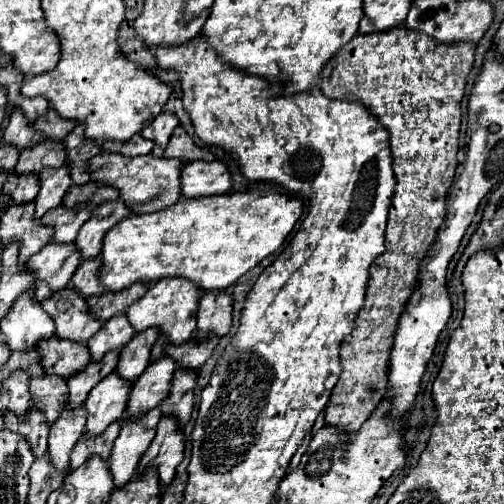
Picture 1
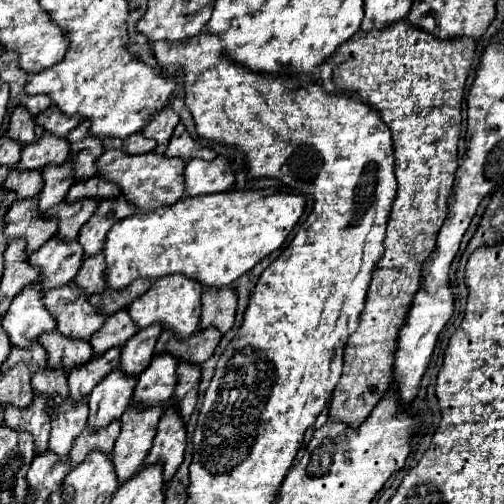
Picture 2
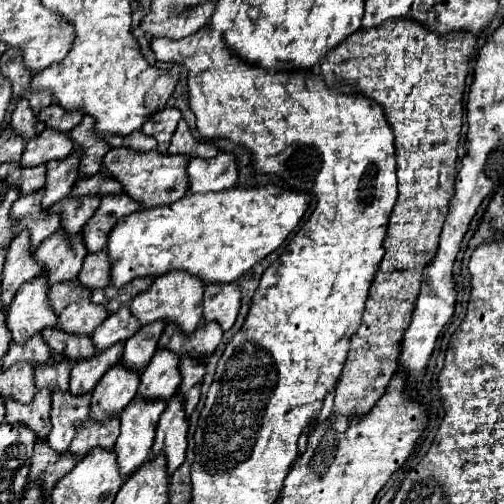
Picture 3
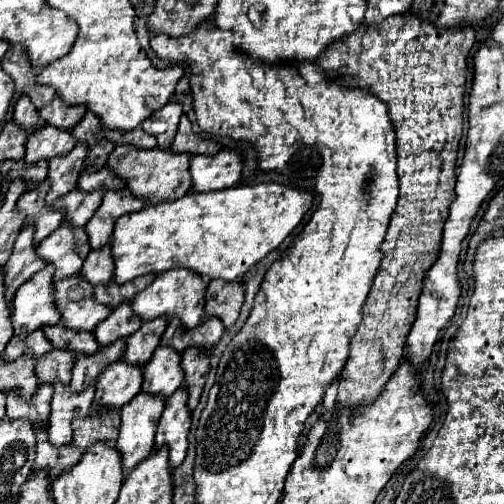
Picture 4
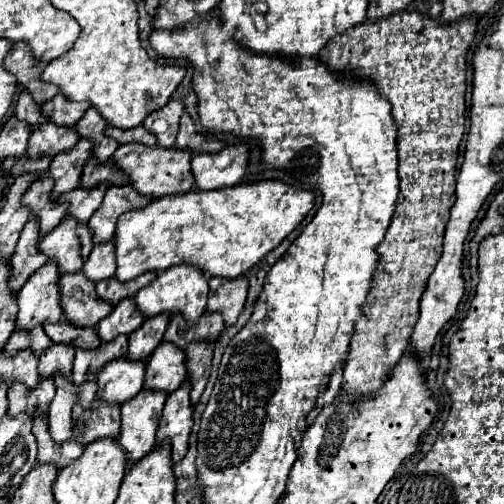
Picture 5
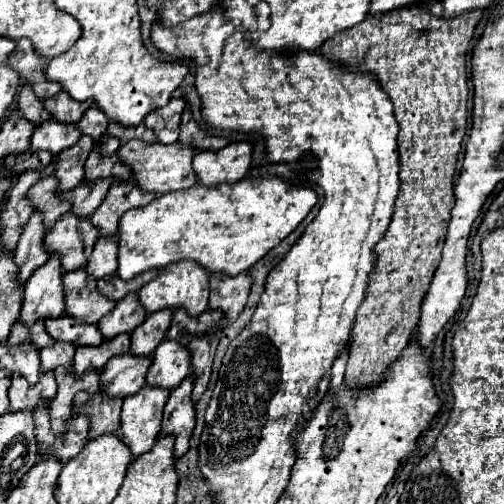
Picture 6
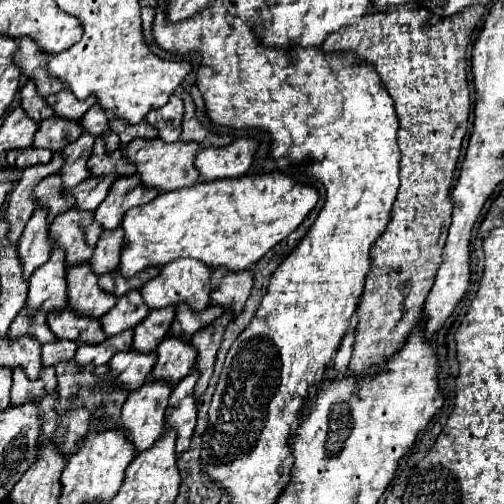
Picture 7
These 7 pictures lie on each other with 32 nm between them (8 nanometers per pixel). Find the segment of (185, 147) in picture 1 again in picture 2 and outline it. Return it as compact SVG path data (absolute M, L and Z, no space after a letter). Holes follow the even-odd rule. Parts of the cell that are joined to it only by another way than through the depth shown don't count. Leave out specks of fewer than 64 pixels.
M180 122L172 134L172 140L168 144L166 156L180 156L184 160L192 160L192 158L202 158L202 160L212 160L216 158L216 152L210 146L204 146L200 142L196 142L186 126Z

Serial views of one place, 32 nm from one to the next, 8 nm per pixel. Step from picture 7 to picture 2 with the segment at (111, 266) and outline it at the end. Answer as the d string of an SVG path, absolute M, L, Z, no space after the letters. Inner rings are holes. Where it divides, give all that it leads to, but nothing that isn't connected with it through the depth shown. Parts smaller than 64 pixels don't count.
M100 252L96 256L86 256L80 272L74 278L74 282L76 282L76 286L86 290L88 294L104 292L106 290L106 284L104 284L104 252Z

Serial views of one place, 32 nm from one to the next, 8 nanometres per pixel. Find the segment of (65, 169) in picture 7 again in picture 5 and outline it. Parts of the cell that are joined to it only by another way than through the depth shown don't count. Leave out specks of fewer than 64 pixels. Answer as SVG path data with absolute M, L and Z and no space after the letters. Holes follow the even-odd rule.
M78 140L78 144L66 152L60 152L52 158L50 164L50 176L56 182L54 188L54 198L58 198L60 194L76 188L80 184L80 176L82 176L82 168L90 156L92 146L88 144L88 140Z

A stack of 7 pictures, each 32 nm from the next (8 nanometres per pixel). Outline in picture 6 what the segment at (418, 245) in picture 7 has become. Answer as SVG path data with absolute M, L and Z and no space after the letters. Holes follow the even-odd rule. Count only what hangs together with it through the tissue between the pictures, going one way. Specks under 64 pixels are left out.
M416 6L398 8L396 12L386 12L384 16L366 16L360 24L348 28L348 32L330 36L320 48L320 52L332 60L370 70L378 78L384 92L390 96L396 120L400 124L400 192L394 204L392 222L382 240L374 246L376 264L368 276L368 290L364 302L358 308L352 330L350 360L346 368L346 382L352 386L378 382L388 370L388 364L392 364L406 348L416 322L420 320L420 304L428 292L428 284L432 282L432 276L440 264L450 210L454 204L456 162L468 124L466 52L482 14L484 12L464 12L464 16L456 16L456 20L440 20L438 16L432 16L430 12L424 12Z

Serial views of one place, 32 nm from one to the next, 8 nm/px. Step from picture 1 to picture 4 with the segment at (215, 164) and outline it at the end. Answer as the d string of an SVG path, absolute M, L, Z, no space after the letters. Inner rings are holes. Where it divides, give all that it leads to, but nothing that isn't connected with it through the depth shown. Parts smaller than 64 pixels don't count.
M220 150L216 156L194 156L190 162L192 174L192 190L194 192L210 192L232 188L244 168L244 158L240 150Z

